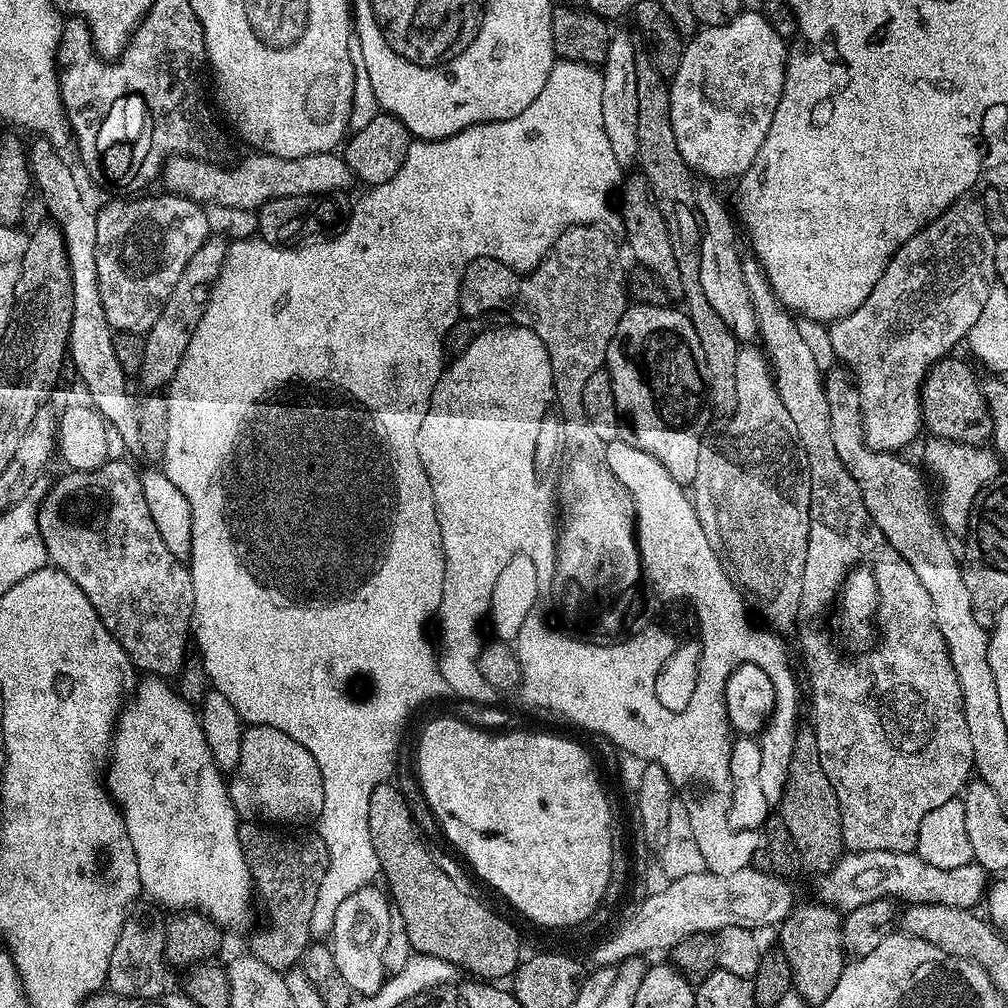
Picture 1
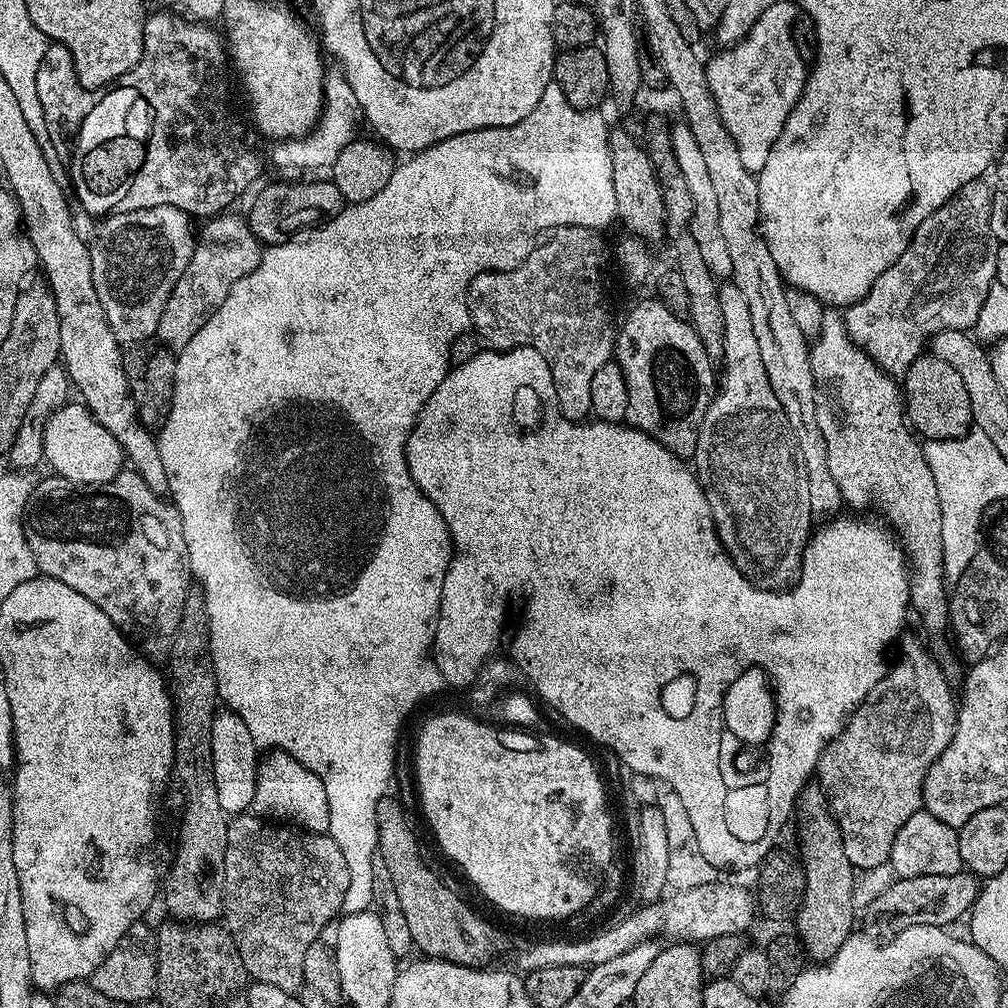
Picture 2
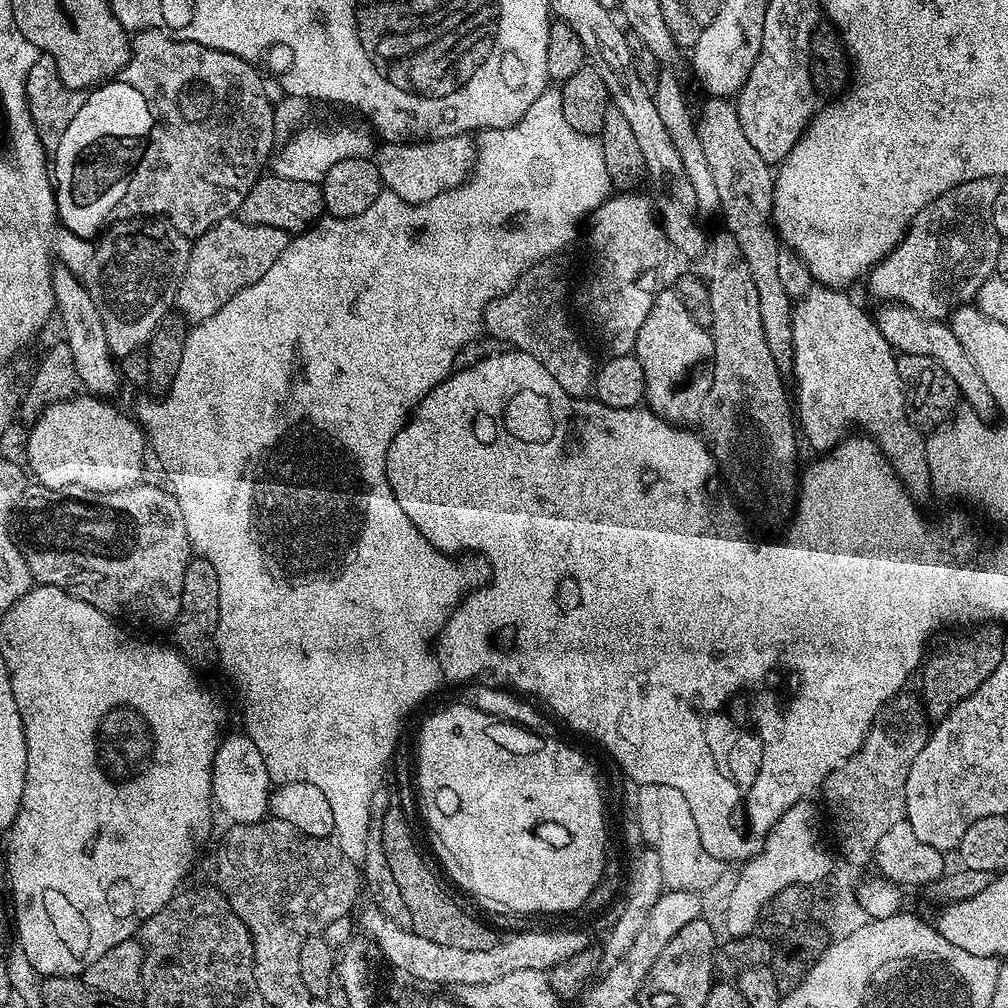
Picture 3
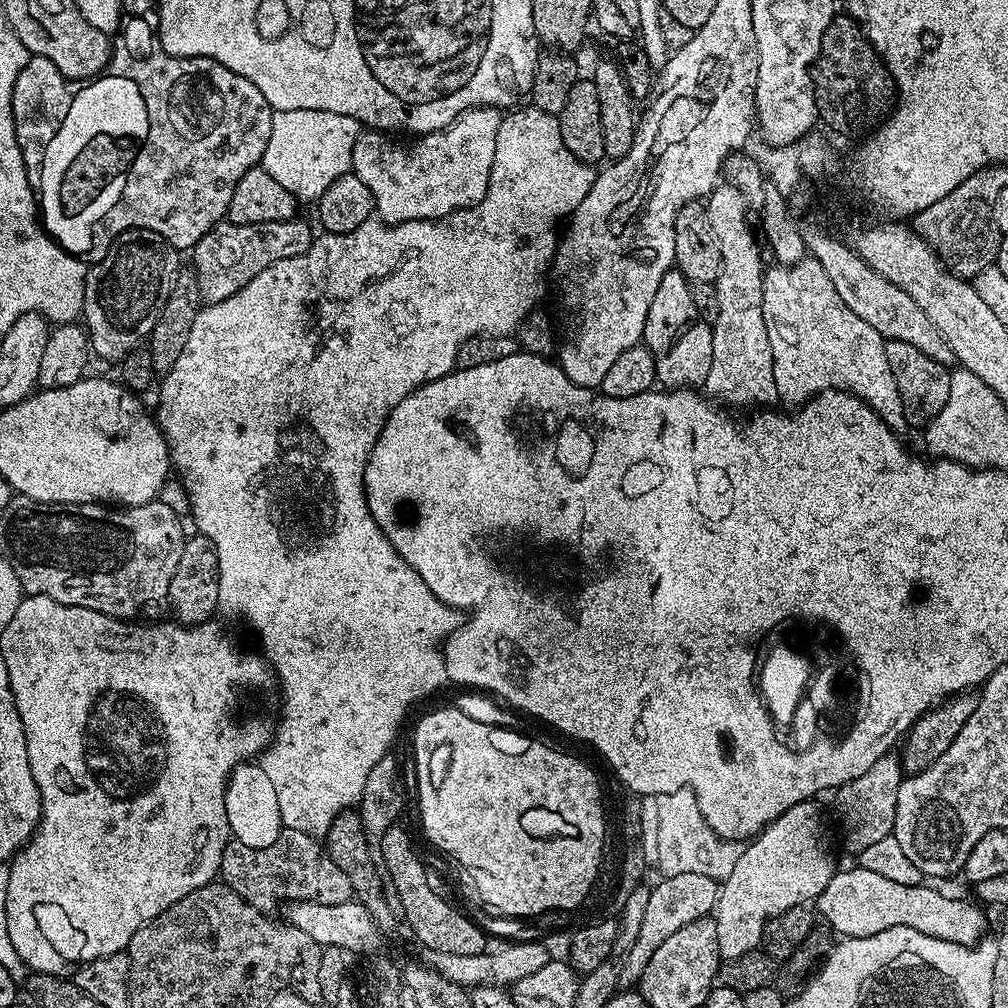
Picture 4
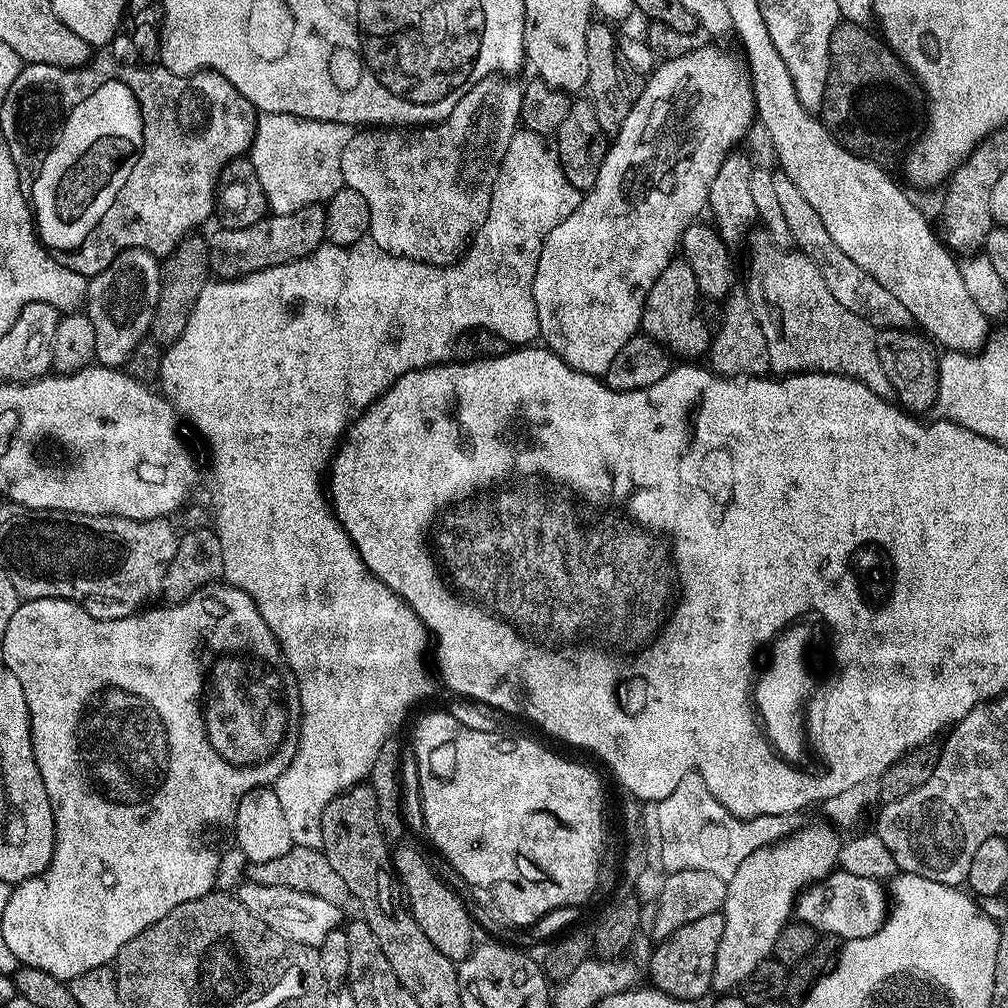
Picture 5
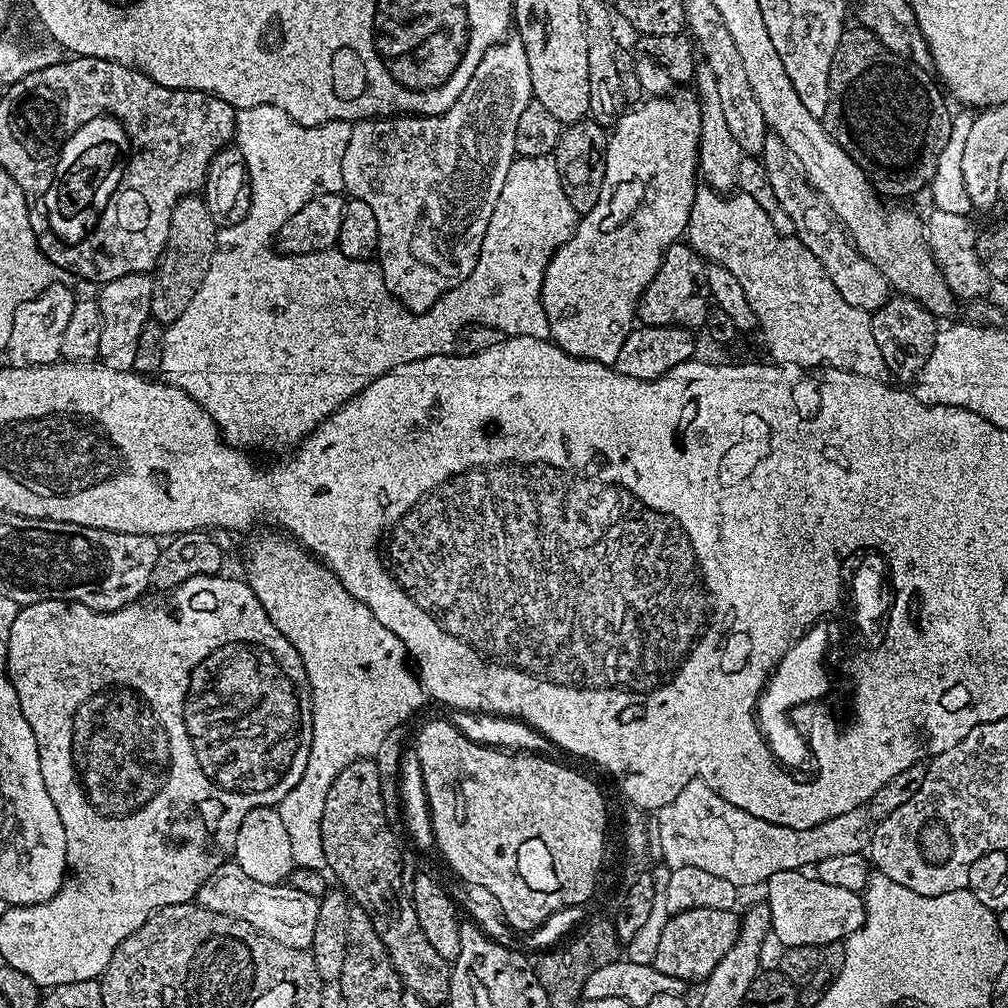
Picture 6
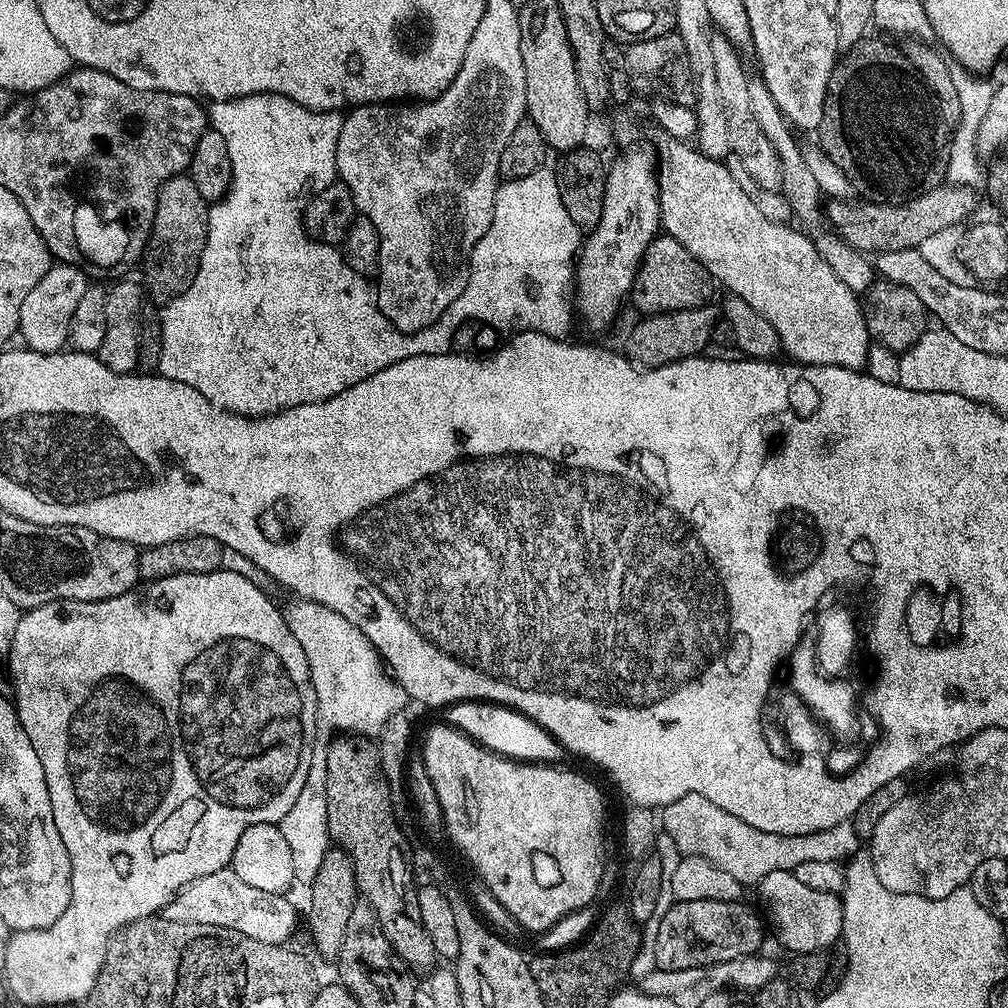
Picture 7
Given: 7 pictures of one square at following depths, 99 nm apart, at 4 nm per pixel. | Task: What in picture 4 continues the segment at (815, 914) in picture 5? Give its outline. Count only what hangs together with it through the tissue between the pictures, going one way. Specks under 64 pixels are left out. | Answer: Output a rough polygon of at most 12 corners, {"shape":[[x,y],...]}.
{"shape":[[837,871],[814,908],[844,938],[910,926],[969,946],[979,903]]}

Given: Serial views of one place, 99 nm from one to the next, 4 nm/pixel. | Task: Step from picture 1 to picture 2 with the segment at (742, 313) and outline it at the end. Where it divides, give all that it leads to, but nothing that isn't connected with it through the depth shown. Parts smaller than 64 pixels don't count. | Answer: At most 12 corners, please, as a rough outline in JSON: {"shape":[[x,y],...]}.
{"shape":[[687,121],[671,145],[694,201],[691,232],[717,278],[732,273],[707,163]]}

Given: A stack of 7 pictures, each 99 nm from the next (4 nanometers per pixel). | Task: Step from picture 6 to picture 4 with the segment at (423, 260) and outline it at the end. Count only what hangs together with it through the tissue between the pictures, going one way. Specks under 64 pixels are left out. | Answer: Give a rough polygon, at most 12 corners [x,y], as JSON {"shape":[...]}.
{"shape":[[469,108],[409,144],[357,135],[351,171],[389,225],[488,192],[502,112]]}

